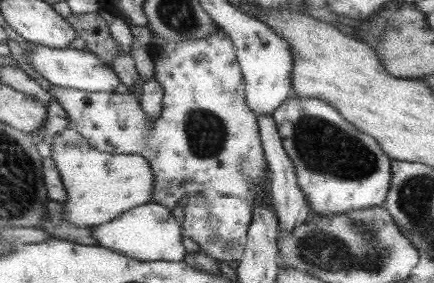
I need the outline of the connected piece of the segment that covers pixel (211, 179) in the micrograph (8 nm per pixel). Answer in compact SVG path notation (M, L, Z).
M216 25L216 30L208 36L208 38L196 38L196 40L184 40L182 42L168 42L160 36L156 36L156 32L151 30L152 42L150 42L150 56L153 62L153 75L152 78L163 87L163 101L161 105L160 115L155 120L149 120L148 116L142 111L142 107L136 97L130 94L118 94L108 92L87 92L82 90L75 90L72 88L62 88L55 85L50 86L50 94L56 98L69 115L72 127L79 131L84 138L90 142L91 146L97 150L106 152L108 154L138 154L148 160L149 167L152 167L152 175L154 175L154 186L152 186L151 201L163 206L164 208L172 209L176 202L184 199L190 194L200 191L212 190L220 193L221 195L245 199L249 203L256 198L258 188L269 179L270 174L267 170L267 162L263 156L263 146L260 142L258 119L251 112L251 108L246 104L246 87L243 83L242 68L236 62L235 47L232 46L231 39L228 38L220 28Z

